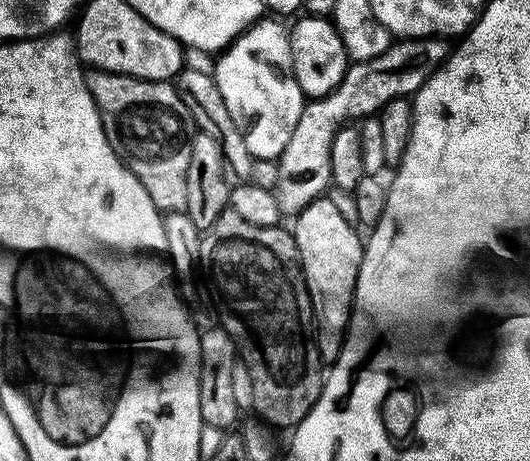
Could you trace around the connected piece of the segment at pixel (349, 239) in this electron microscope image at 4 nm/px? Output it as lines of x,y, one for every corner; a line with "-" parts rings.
329,199
313,200
311,206
296,216
297,228
292,229
299,246
301,269
305,271
305,285
313,303
317,349
325,362
336,360
341,352
349,317
353,315
353,295
357,289
363,251
362,237
357,237
348,218
341,213
340,206

